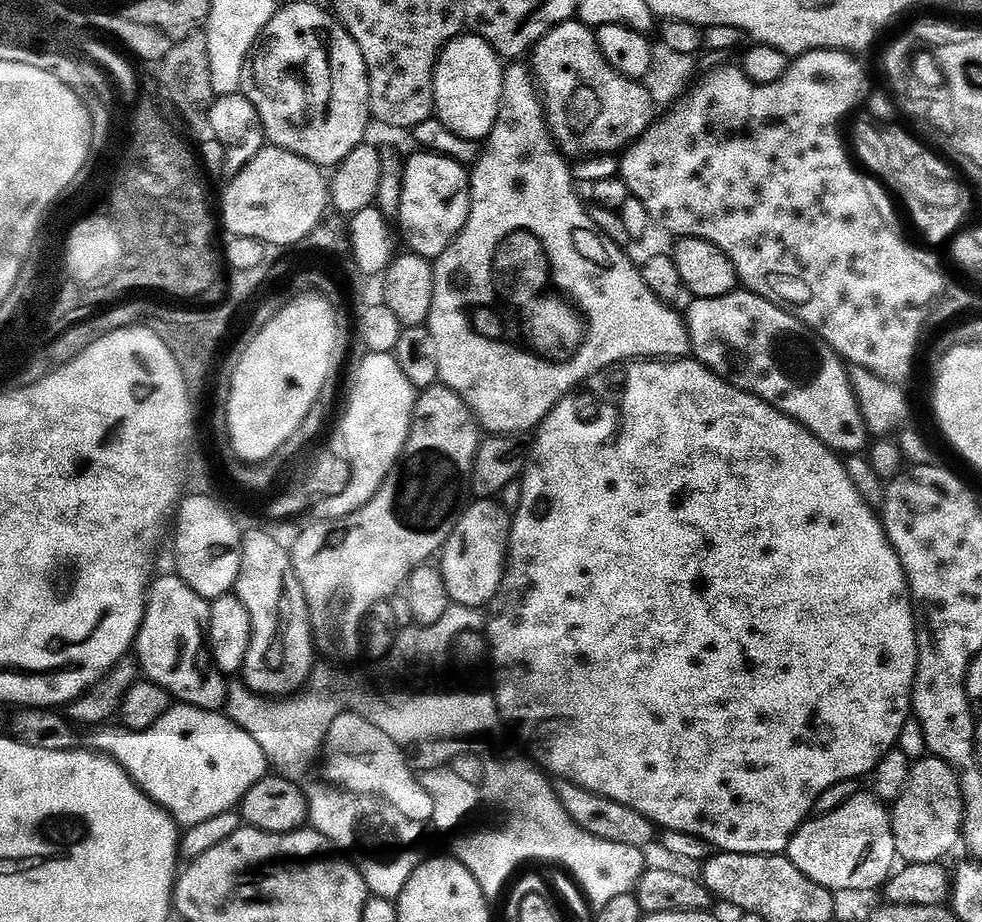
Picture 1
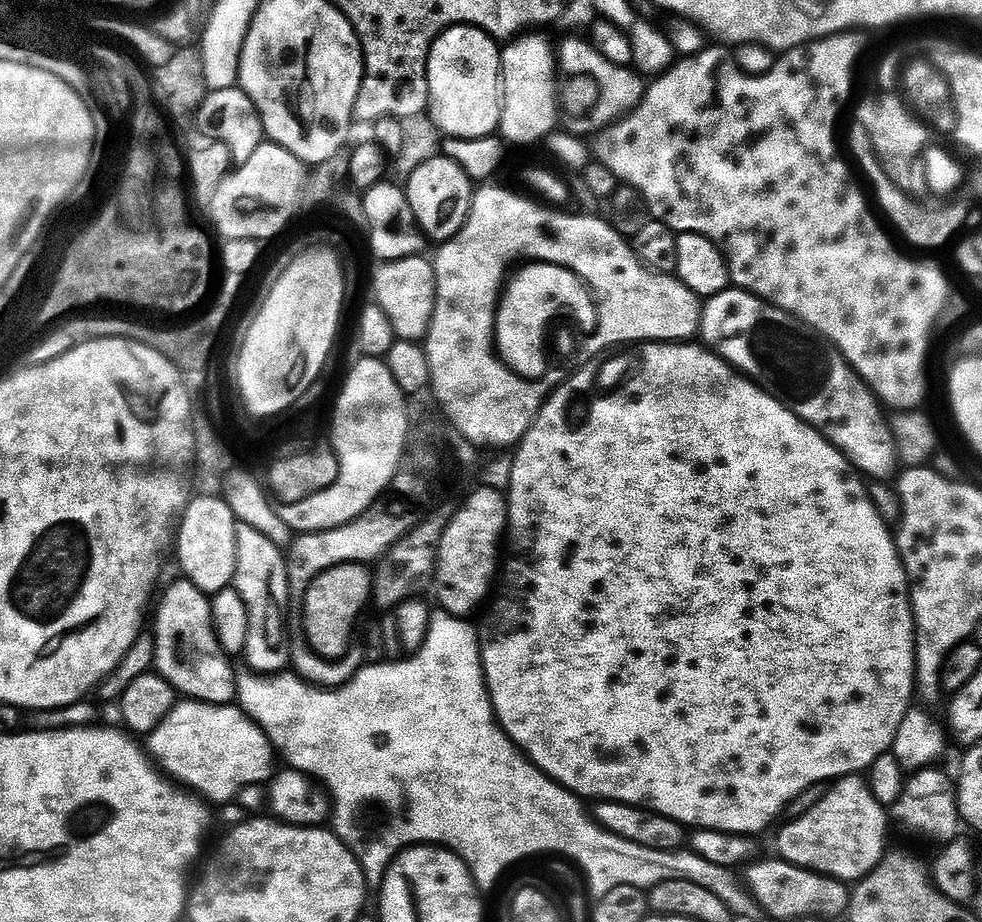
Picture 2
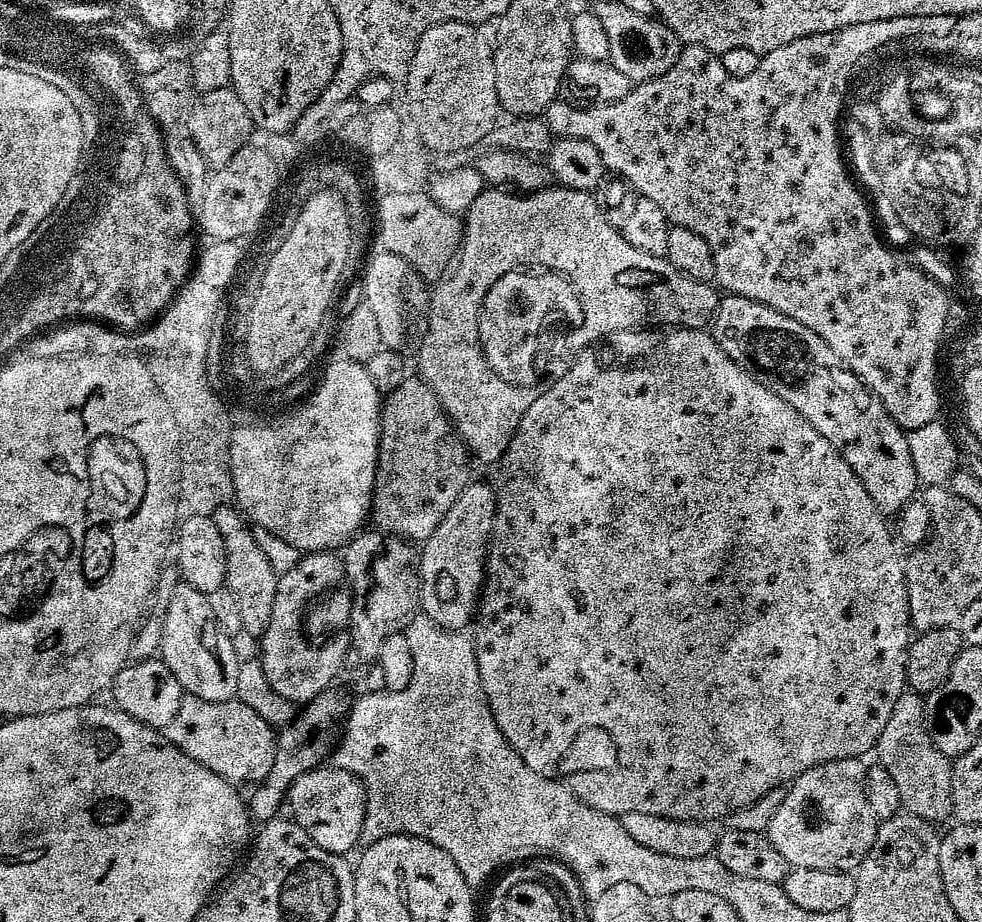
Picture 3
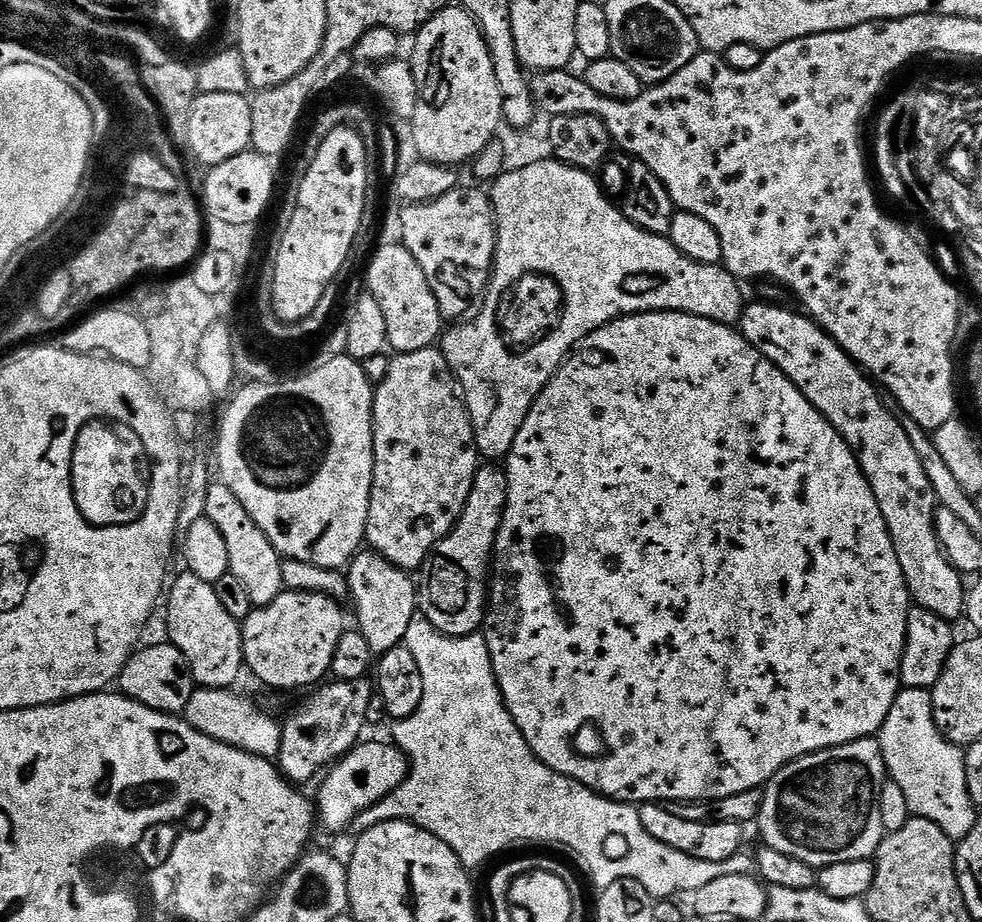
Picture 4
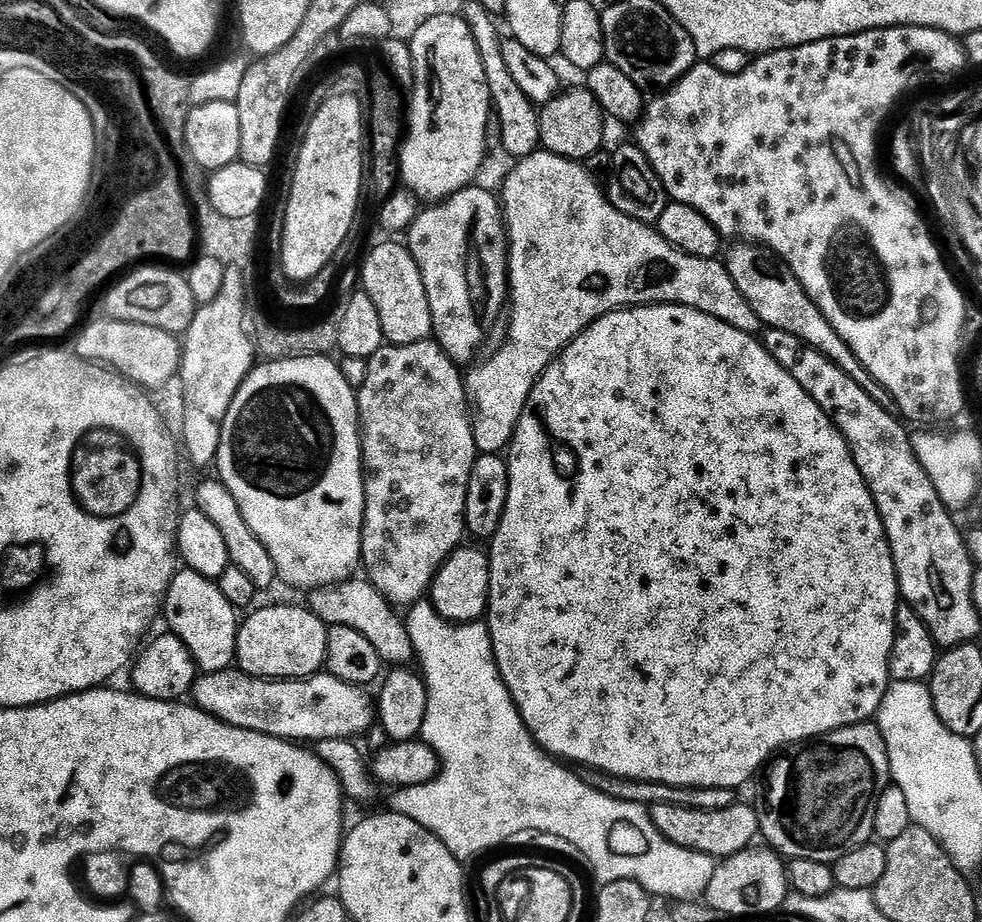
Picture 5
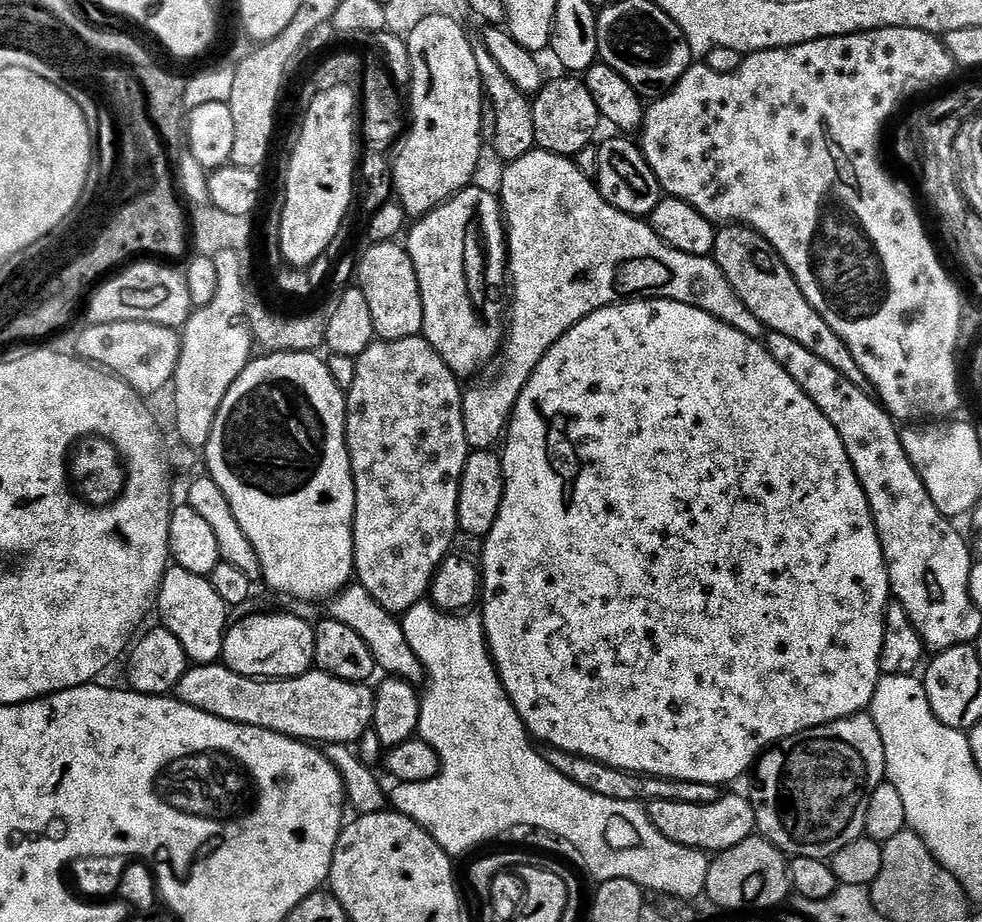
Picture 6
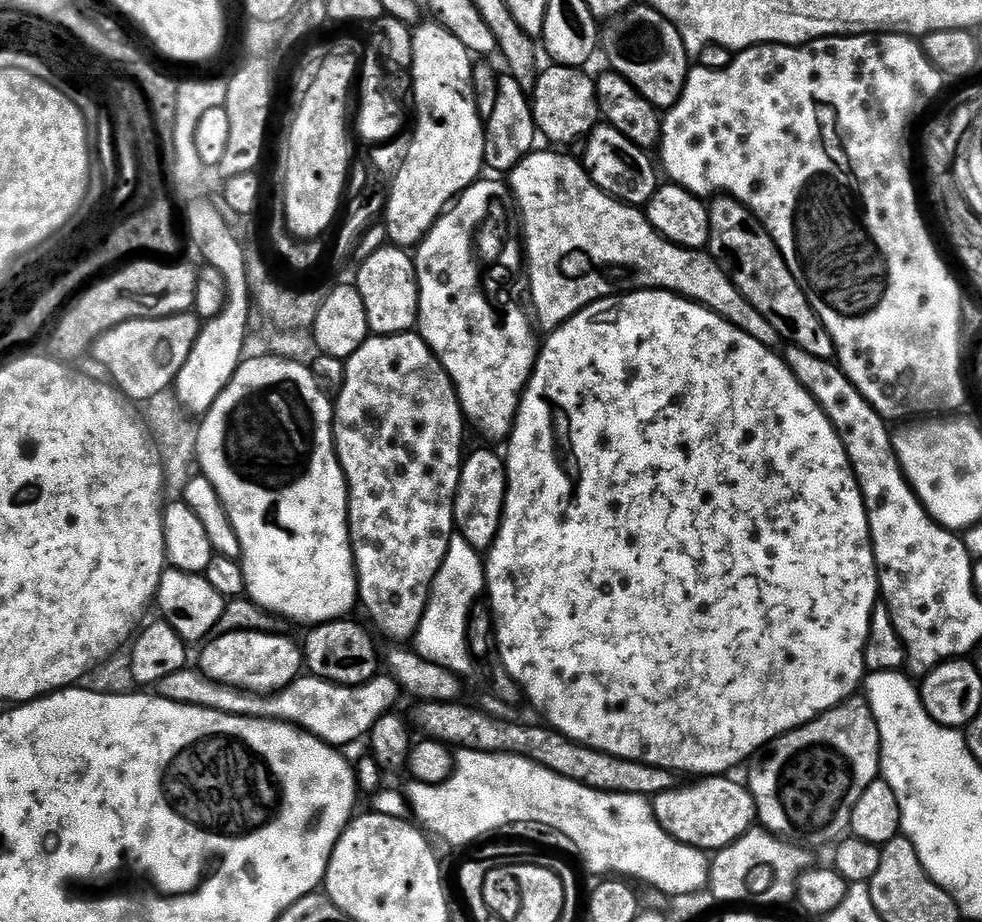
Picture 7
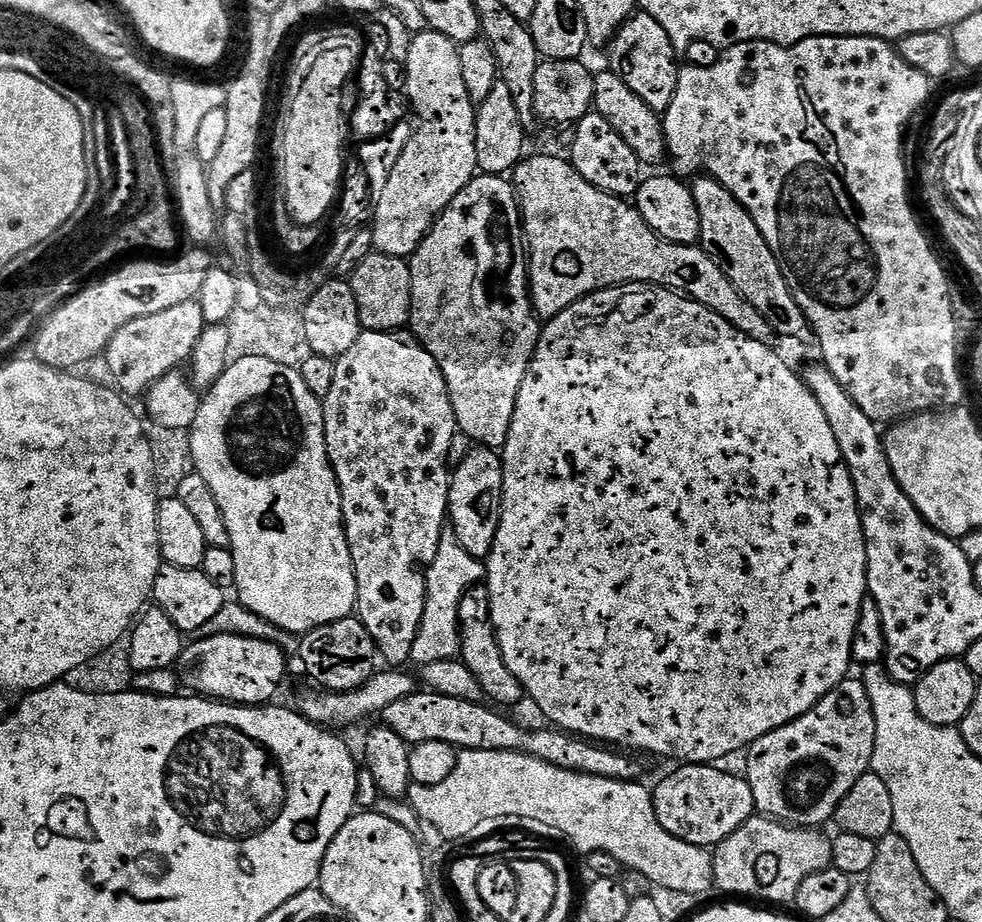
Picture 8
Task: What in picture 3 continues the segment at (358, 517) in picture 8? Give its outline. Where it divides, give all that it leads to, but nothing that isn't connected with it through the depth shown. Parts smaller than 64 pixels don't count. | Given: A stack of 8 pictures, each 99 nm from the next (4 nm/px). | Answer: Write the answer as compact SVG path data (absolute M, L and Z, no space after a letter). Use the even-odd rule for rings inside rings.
M420 378L407 379L396 393L387 397L382 408L380 466L378 491L374 497L374 520L381 524L380 528L385 533L393 537L426 542L436 533L450 510L454 510L458 500L464 498L469 491L468 460L470 461L470 452L436 397L435 390Z

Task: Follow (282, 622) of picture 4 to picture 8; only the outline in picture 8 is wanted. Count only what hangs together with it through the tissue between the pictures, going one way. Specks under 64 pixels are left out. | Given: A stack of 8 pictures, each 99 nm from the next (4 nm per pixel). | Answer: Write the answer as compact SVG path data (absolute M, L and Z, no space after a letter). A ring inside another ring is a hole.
M226 634L193 641L180 653L174 665L181 685L188 688L189 693L241 706L264 706L275 701L272 699L284 680L286 660L286 653L280 649L279 643Z

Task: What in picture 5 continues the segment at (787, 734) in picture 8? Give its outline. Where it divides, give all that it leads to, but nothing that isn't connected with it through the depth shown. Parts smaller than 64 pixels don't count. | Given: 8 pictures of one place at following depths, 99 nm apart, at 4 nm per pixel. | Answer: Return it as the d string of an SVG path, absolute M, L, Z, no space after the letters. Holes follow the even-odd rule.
M875 723L846 726L842 730L818 736L781 755L771 768L768 816L766 812L760 822L760 830L763 839L768 839L769 849L784 858L812 859L814 862L833 865L838 858L842 858L842 854L850 854L850 850L858 850L858 846L873 839L874 810L878 810L878 798L882 798L892 778L886 742Z

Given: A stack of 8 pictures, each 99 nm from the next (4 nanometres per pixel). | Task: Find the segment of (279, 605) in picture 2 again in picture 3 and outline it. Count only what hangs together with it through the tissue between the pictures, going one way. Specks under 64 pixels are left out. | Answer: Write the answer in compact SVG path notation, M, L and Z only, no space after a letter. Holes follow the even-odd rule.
M223 506L217 509L214 519L218 532L222 534L222 542L226 546L226 574L228 575L226 587L232 591L234 599L238 602L244 632L256 638L263 637L272 622L276 591L279 588L274 566L270 566L266 554L262 554L262 546L258 546L255 531L250 527L249 521L235 507Z

